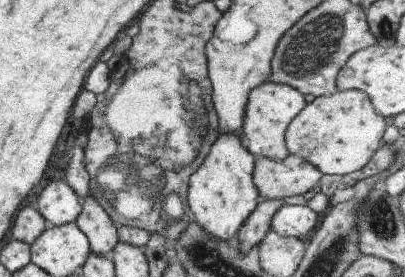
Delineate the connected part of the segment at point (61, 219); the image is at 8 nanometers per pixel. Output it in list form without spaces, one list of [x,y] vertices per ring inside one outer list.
[[[61,179],[47,183],[39,193],[35,205],[39,215],[53,226],[74,222],[81,211],[81,199]]]

